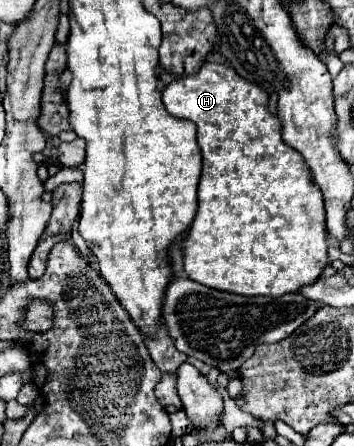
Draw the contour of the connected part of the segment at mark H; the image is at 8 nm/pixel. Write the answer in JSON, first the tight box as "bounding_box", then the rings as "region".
{"bounding_box":[162,61,328,297],"region":[[[204,61],[202,67],[192,73],[192,75],[184,75],[180,79],[174,79],[170,85],[164,87],[162,91],[162,103],[166,107],[166,111],[172,117],[178,119],[188,119],[196,125],[198,131],[198,145],[202,151],[202,177],[200,177],[200,185],[198,185],[198,213],[194,217],[194,223],[190,225],[190,231],[186,235],[186,239],[182,241],[182,253],[184,253],[184,271],[186,275],[196,281],[202,283],[210,289],[218,289],[218,291],[228,291],[228,293],[238,293],[238,295],[270,295],[270,297],[280,297],[284,293],[294,293],[298,291],[302,285],[310,285],[318,279],[320,271],[328,265],[328,255],[326,255],[326,219],[324,219],[324,203],[322,203],[322,195],[320,191],[316,191],[316,183],[312,183],[312,171],[308,171],[302,155],[288,147],[282,141],[282,131],[280,131],[280,119],[276,115],[272,115],[266,105],[268,105],[268,95],[256,85],[250,83],[246,79],[242,79],[232,67],[220,65],[220,63],[210,63]]]}

